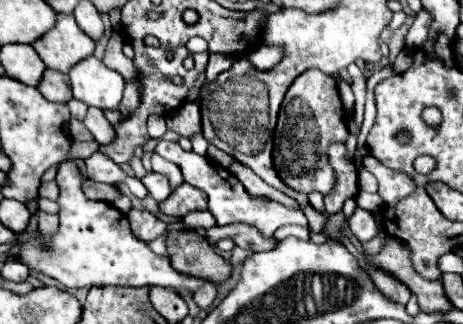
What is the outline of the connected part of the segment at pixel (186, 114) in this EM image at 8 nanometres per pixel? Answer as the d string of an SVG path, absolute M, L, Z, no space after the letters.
M188 102L182 108L178 108L178 112L172 112L168 116L168 128L178 132L180 136L190 138L192 134L202 132L200 130L200 104L196 102Z

